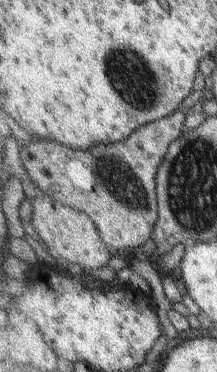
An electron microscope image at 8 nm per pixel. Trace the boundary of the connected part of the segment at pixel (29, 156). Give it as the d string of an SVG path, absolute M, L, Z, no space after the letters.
M186 112L148 123L119 143L100 143L90 148L72 148L68 144L38 136L25 147L20 145L19 159L39 194L88 213L97 224L103 241L117 251L136 248L152 238L159 222L157 177L171 144L184 133Z

